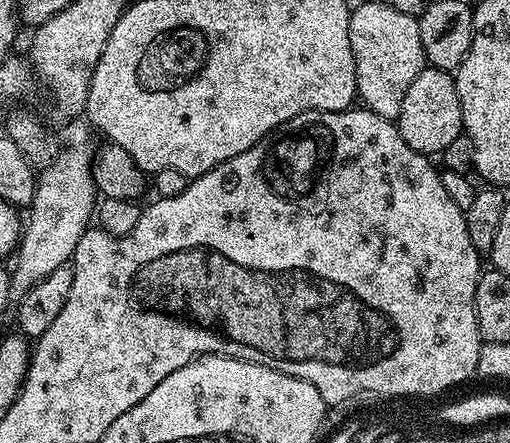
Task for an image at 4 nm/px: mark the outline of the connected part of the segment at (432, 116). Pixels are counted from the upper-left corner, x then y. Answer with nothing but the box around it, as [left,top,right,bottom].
[395,67,464,155]

